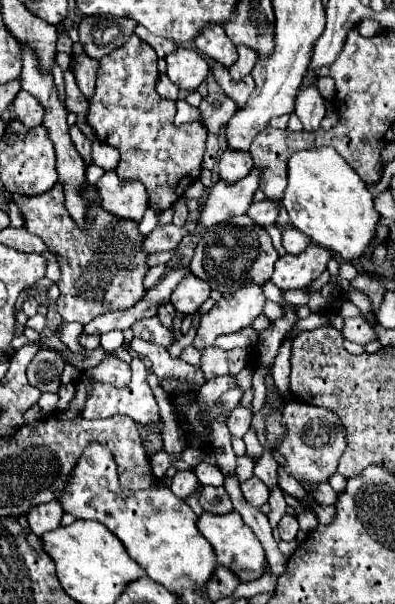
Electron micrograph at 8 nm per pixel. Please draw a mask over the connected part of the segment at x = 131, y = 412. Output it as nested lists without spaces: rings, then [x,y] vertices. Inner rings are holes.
[[[134,357],[134,369],[132,369],[132,381],[126,385],[126,389],[116,389],[114,385],[110,383],[100,383],[100,381],[94,381],[92,383],[92,391],[86,399],[86,407],[82,411],[82,415],[86,419],[108,419],[116,414],[127,415],[132,418],[136,423],[140,423],[146,427],[148,431],[146,437],[142,438],[142,442],[148,457],[154,453],[154,451],[160,451],[162,449],[162,435],[160,435],[160,429],[158,429],[158,405],[156,405],[156,399],[152,395],[152,389],[148,387],[146,383],[146,367],[144,363]]]

